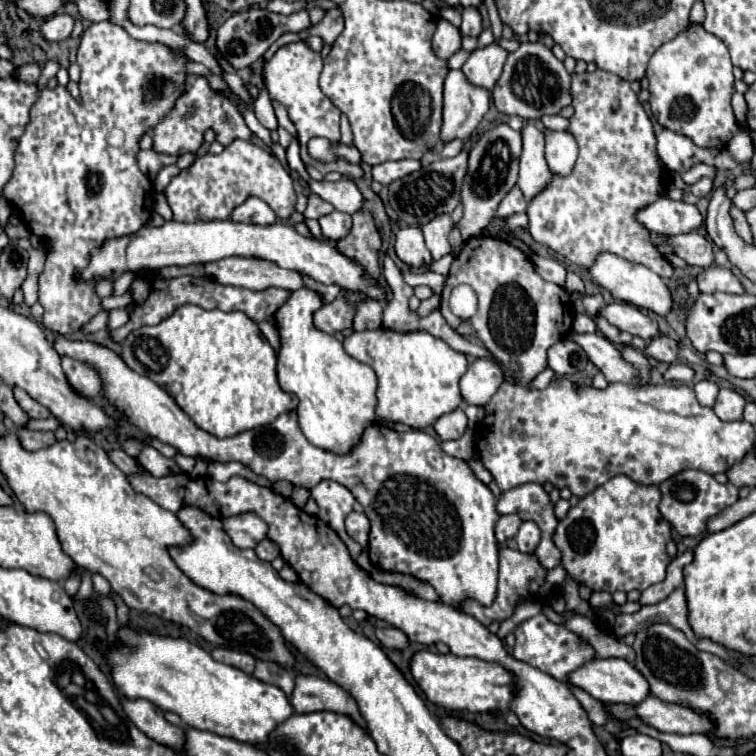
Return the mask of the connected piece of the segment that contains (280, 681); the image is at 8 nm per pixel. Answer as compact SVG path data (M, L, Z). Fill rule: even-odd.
M258 659L256 669L254 669L254 677L260 681L266 681L266 683L274 683L286 695L290 695L294 689L294 677L286 669L282 669L280 665L276 665L272 661L260 661Z

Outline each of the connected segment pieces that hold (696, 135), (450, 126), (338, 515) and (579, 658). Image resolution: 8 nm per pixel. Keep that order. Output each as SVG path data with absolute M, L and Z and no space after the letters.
M690 23L684 33L656 49L648 63L646 77L650 81L648 91L654 119L674 133L684 133L698 147L726 145L740 129L730 105L734 75L728 49L700 23Z
M450 71L444 81L444 111L440 141L468 139L488 113L490 93L466 81L462 71Z
M330 479L320 481L310 493L320 507L318 517L338 533L348 547L352 559L357 561L362 547L347 534L344 523L346 515L352 511L352 505L356 503L354 495L344 485Z
M542 613L518 623L514 627L514 635L516 635L516 647L512 651L514 659L528 663L564 683L568 683L568 673L572 673L572 669L580 669L580 665L586 665L596 657L596 651L590 643L586 643L580 635L566 629L564 625L548 621Z

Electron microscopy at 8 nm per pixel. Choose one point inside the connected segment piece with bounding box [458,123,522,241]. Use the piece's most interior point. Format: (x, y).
(493, 165)

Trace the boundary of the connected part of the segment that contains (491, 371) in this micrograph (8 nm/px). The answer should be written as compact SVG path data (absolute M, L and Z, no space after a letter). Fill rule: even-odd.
M476 359L460 379L460 391L466 405L486 405L496 393L504 373L492 359Z

